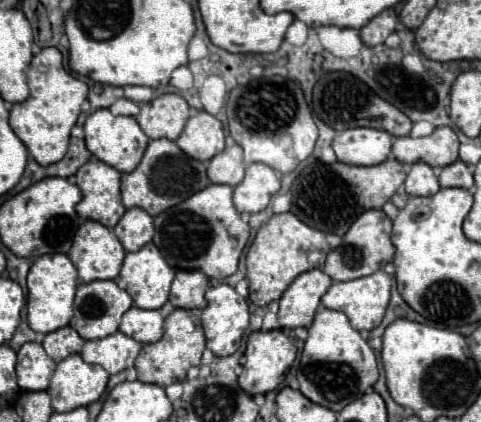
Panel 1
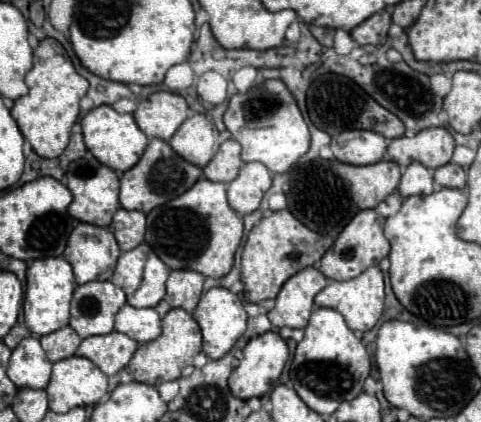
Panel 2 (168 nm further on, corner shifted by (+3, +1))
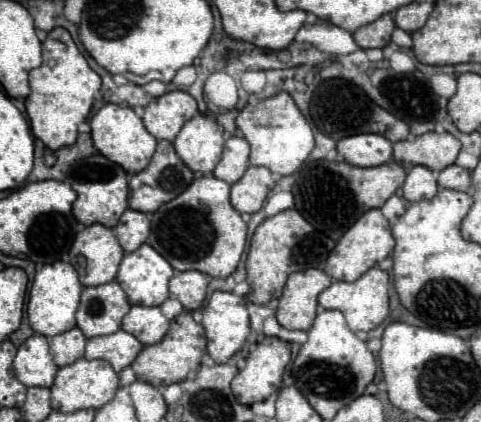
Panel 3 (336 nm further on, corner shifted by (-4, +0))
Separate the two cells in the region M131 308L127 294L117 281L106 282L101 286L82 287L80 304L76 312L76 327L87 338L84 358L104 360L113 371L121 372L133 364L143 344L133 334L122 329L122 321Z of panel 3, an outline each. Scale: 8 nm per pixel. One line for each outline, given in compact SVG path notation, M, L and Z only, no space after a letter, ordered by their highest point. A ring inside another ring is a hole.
M117 281L82 287L76 327L87 339L113 334L122 329L123 318L130 308L128 296Z
M120 329L113 334L88 338L84 358L104 360L113 371L121 372L133 364L141 350L143 344L139 339Z

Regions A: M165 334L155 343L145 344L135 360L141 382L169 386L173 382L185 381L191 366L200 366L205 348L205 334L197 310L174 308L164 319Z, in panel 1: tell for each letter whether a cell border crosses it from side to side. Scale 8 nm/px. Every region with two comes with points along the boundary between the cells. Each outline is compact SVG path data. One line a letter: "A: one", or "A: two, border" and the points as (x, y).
A: one

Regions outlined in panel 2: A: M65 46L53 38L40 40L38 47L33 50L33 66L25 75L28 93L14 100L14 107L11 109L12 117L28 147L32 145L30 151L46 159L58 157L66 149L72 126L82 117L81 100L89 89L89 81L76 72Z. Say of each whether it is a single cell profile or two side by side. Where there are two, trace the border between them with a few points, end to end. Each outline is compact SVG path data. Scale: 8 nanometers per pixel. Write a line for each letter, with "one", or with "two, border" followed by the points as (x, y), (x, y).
A: one

